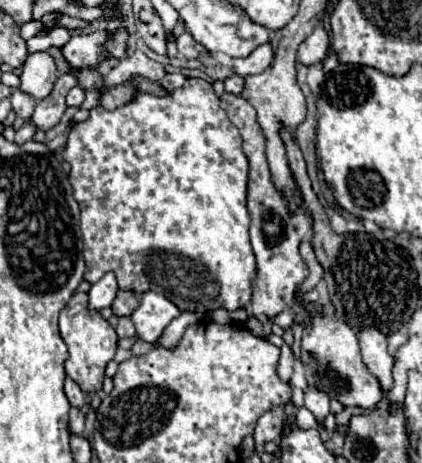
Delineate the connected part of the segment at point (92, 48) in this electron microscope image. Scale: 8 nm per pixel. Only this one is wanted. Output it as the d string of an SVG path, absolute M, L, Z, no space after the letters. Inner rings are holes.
M99 30L91 34L73 34L67 44L61 46L63 58L71 68L93 68L103 56L103 44L113 38L113 32Z

